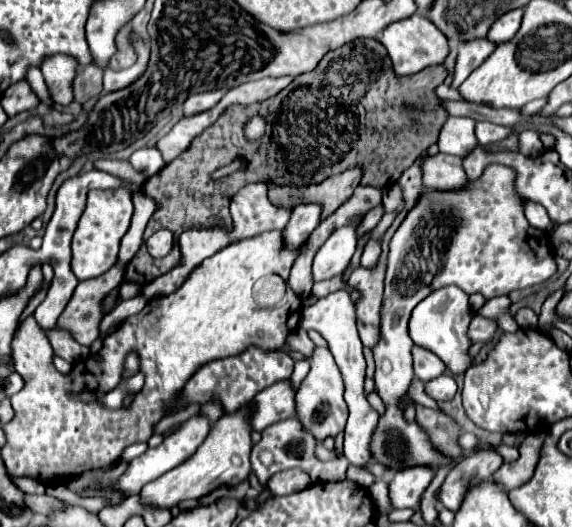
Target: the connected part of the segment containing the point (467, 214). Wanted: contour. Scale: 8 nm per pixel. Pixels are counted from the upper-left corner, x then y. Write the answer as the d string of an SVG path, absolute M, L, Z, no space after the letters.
M490 164L478 180L466 182L462 190L424 190L416 200L414 208L406 214L398 230L390 240L390 252L386 262L386 276L384 276L384 302L380 310L380 326L382 326L382 342L374 346L374 360L376 360L376 392L386 404L386 414L380 418L378 430L374 432L372 440L372 456L376 462L384 462L392 470L400 470L402 466L416 466L416 464L430 464L434 466L442 454L434 450L428 442L426 432L416 424L406 424L402 418L402 410L398 408L398 400L406 394L408 384L414 376L412 372L412 338L408 336L408 320L412 310L418 302L422 302L430 292L456 284L466 294L482 292L484 298L494 298L502 294L510 294L512 290L522 290L534 284L544 284L556 272L554 250L542 230L530 228L524 206L514 190L516 174L512 168L502 164Z

